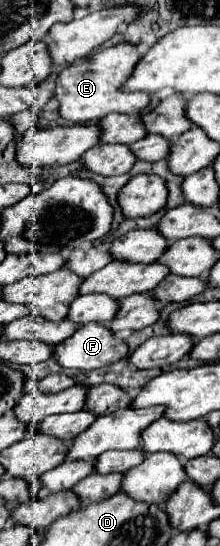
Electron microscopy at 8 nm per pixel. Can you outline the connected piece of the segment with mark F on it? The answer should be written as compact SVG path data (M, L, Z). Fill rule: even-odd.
M86 323L64 343L54 347L54 357L62 367L92 371L110 363L116 363L128 355L128 345L116 339L112 329Z

